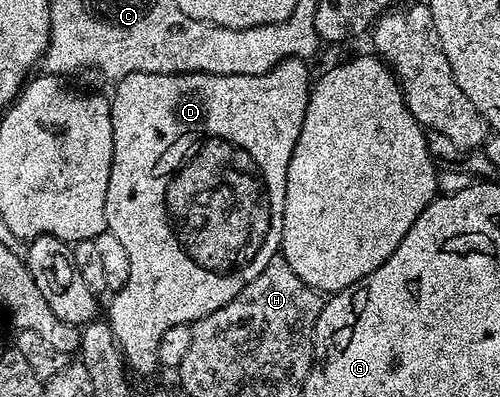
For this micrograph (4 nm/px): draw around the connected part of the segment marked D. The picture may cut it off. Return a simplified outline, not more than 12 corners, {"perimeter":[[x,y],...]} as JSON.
{"perimeter":[[310,63],[116,79],[107,323],[167,328],[278,257]]}

